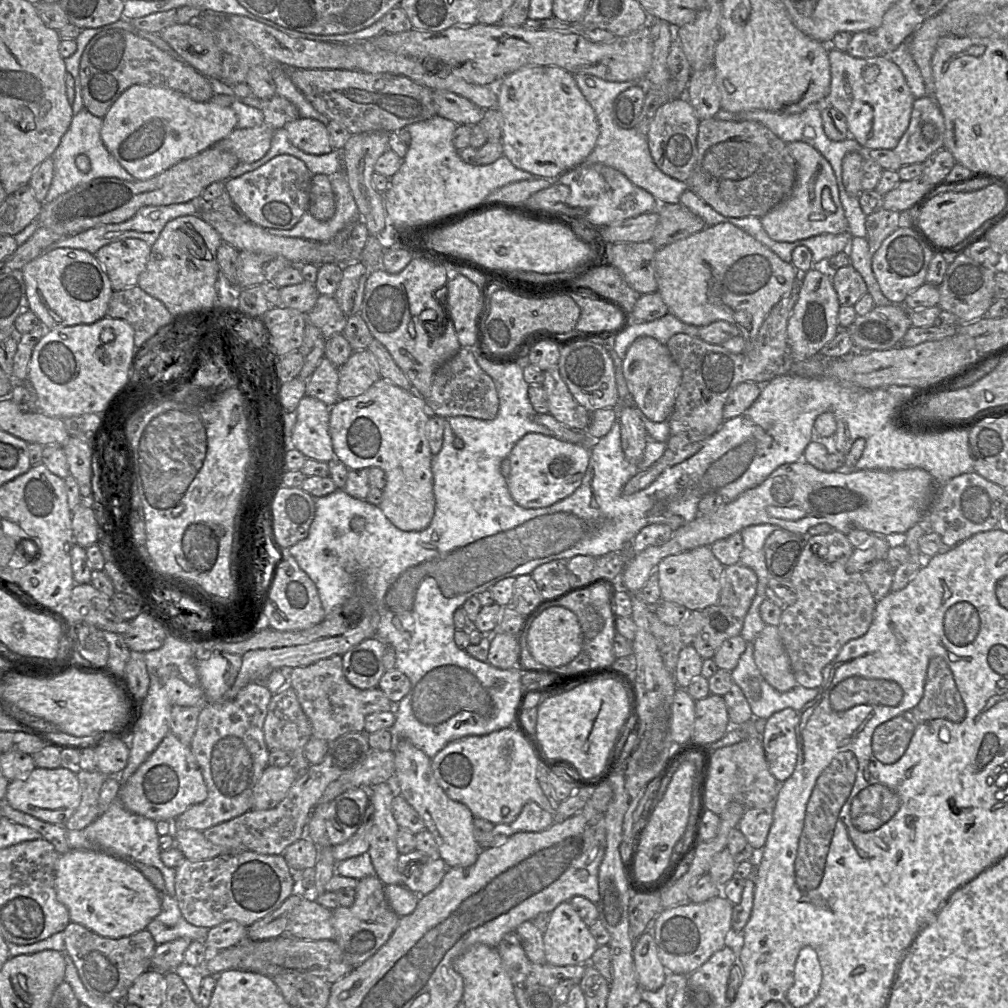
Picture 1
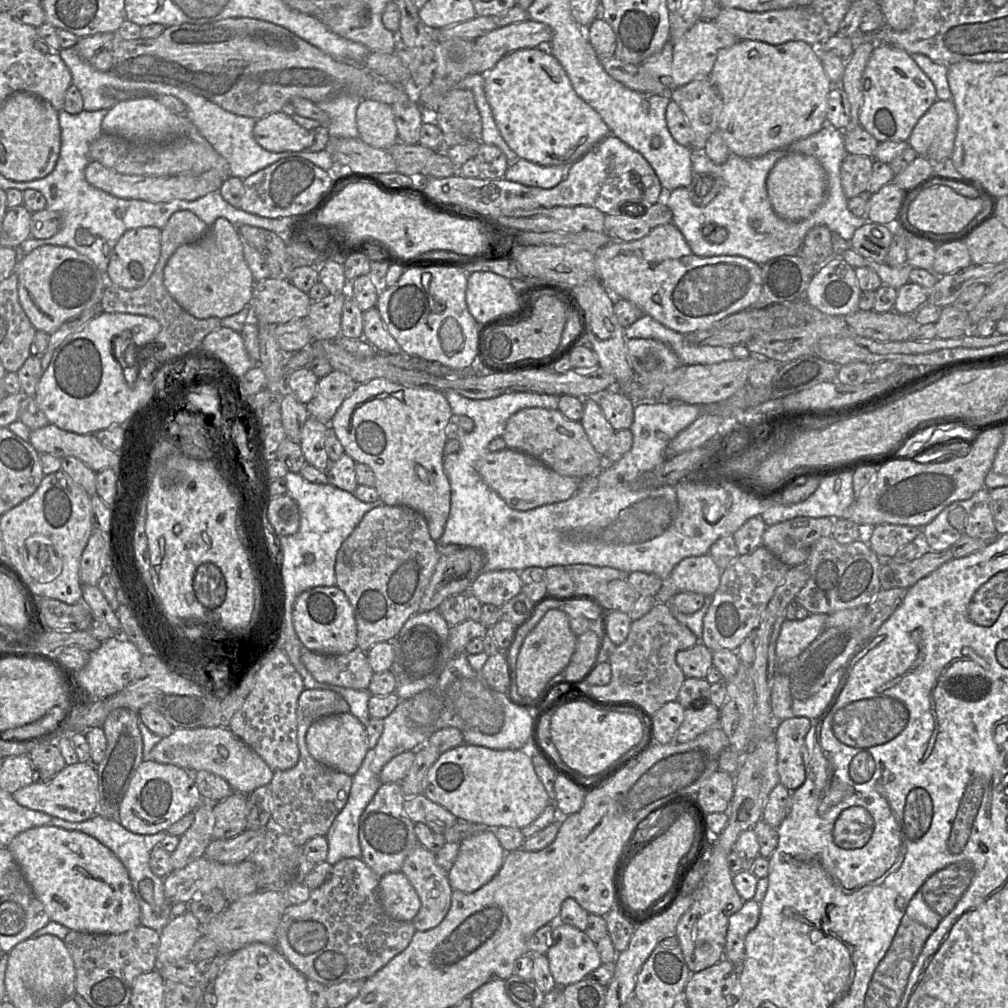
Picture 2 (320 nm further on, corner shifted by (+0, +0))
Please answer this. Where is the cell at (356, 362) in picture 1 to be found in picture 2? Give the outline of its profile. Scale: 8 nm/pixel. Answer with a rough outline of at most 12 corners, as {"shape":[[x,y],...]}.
{"shape":[[333,370],[305,404],[310,417],[330,424],[357,385]]}

